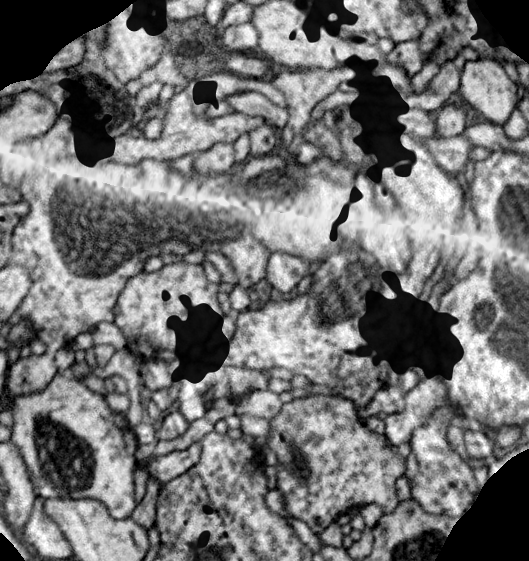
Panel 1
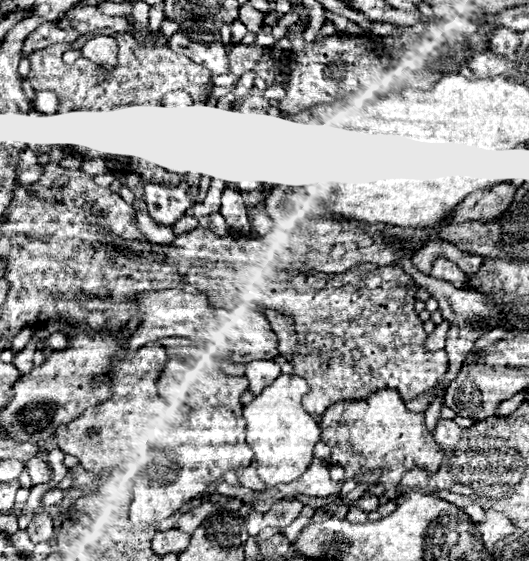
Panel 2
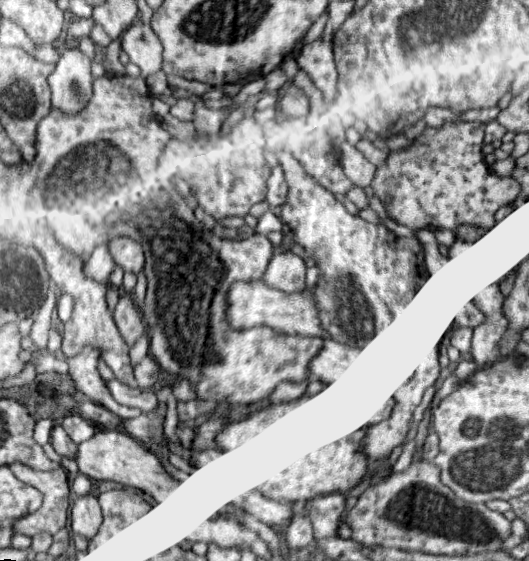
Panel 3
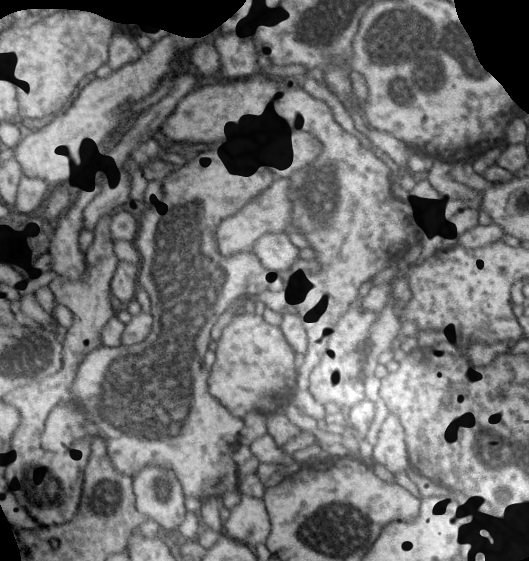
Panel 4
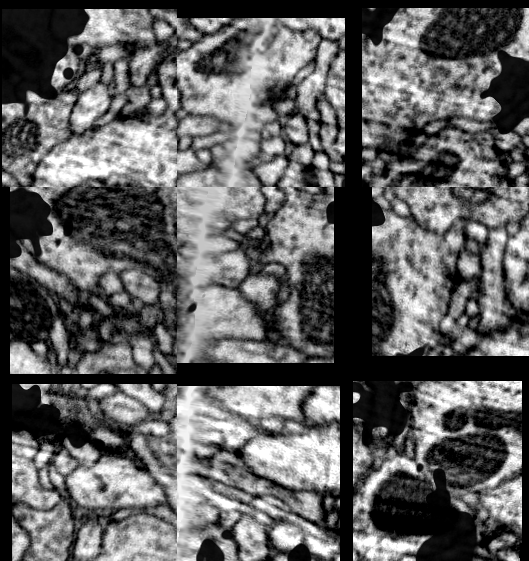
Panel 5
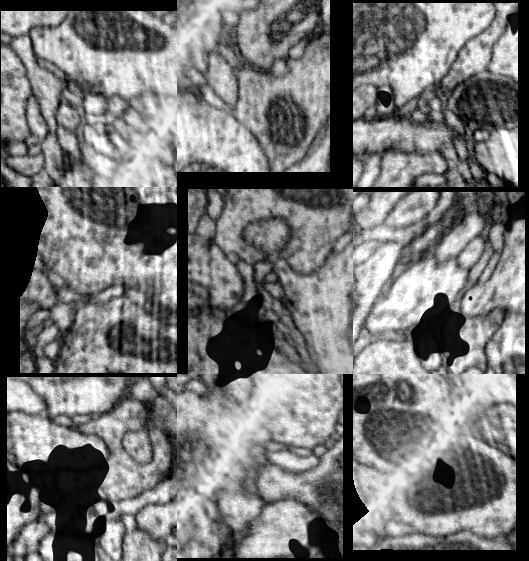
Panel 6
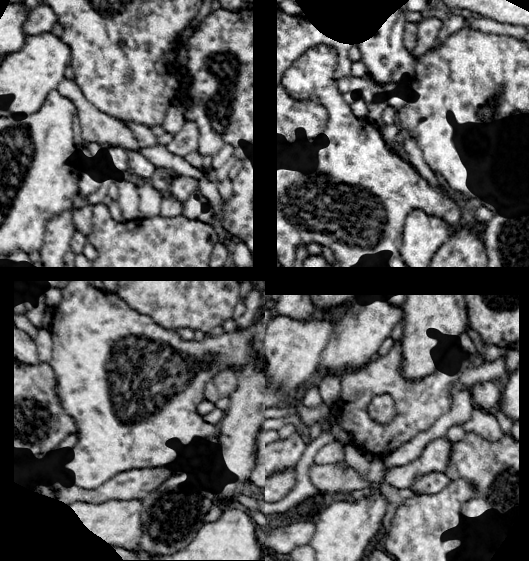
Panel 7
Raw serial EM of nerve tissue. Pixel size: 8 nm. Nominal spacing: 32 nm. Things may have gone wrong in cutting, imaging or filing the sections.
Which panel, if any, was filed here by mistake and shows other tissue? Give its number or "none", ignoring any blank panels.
2

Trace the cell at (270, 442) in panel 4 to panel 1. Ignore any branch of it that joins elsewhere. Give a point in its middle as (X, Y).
(105, 353)

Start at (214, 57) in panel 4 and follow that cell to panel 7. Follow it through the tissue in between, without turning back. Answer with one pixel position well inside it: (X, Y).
(485, 395)

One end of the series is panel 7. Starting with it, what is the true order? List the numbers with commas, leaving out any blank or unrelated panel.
7, 6, 5, 1, 3, 4

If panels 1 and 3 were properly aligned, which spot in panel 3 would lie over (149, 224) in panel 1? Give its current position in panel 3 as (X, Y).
(150, 213)

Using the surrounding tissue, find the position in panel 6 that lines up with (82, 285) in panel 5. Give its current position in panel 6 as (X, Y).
(415, 92)

